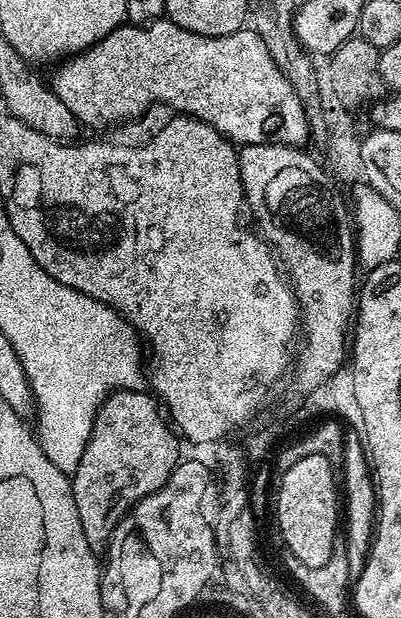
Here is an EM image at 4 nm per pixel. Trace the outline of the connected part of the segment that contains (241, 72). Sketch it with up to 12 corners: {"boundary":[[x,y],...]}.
{"boundary":[[125,24],[50,85],[84,128],[155,102],[240,146],[308,117],[251,28]]}

